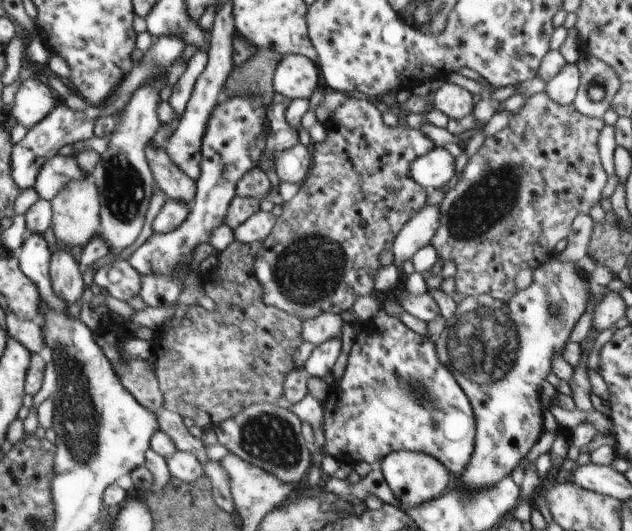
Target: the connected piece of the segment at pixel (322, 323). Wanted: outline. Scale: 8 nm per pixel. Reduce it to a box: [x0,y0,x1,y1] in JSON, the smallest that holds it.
[301,313,343,344]

